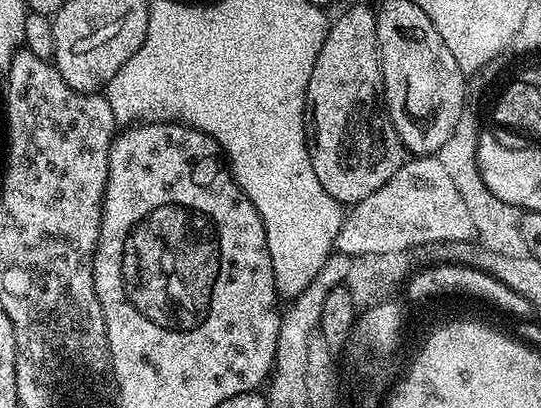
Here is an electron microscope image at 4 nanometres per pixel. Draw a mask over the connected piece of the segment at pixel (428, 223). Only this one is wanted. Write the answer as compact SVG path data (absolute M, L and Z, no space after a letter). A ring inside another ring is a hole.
M417 156L406 161L383 188L356 203L354 210L346 215L351 224L385 224L391 232L449 234L449 242L467 242L478 233L471 212L437 156Z

